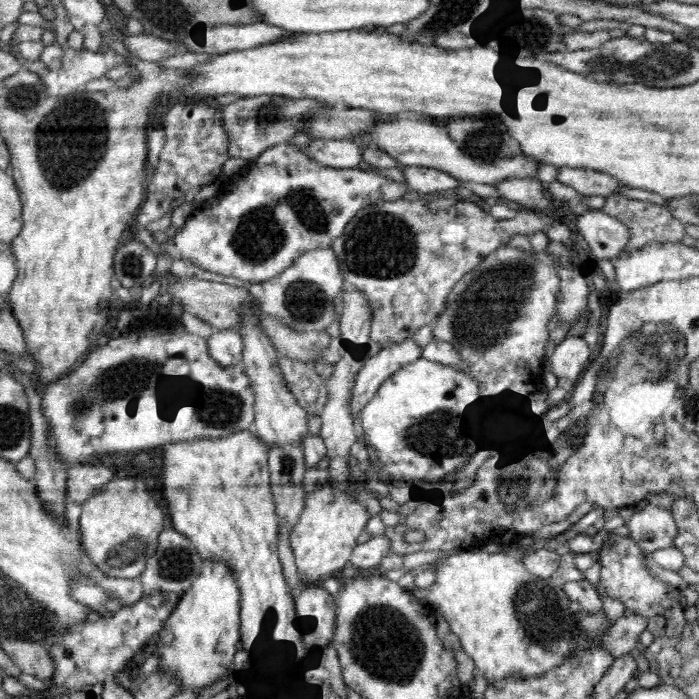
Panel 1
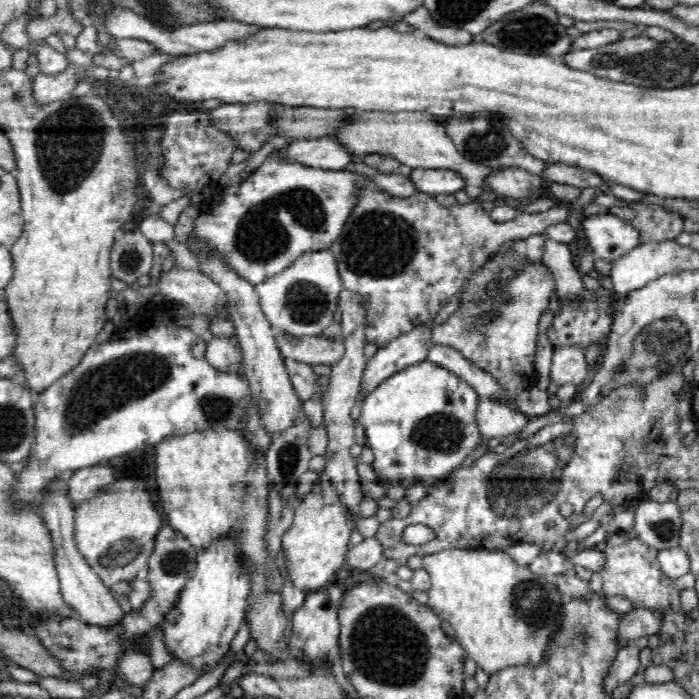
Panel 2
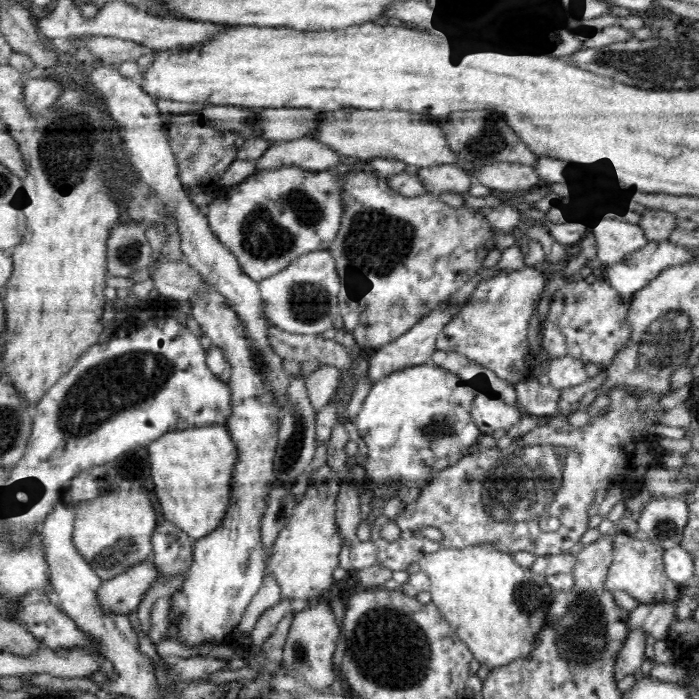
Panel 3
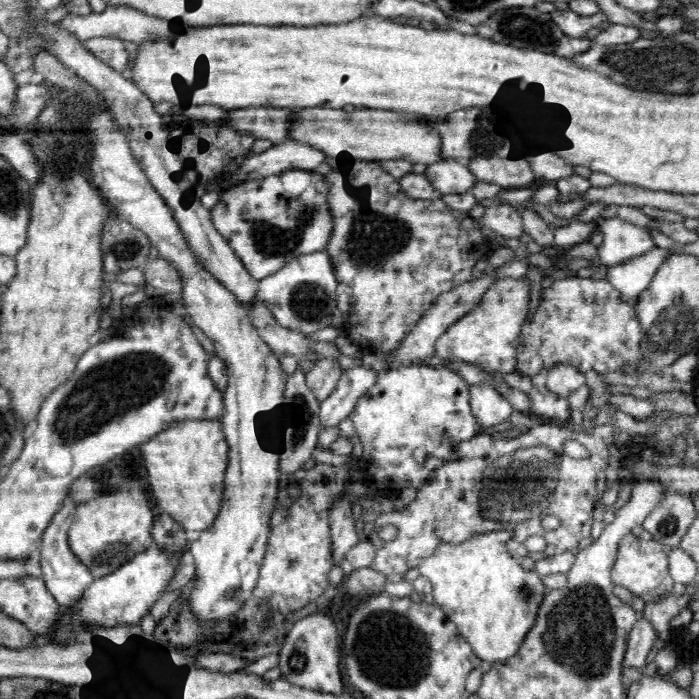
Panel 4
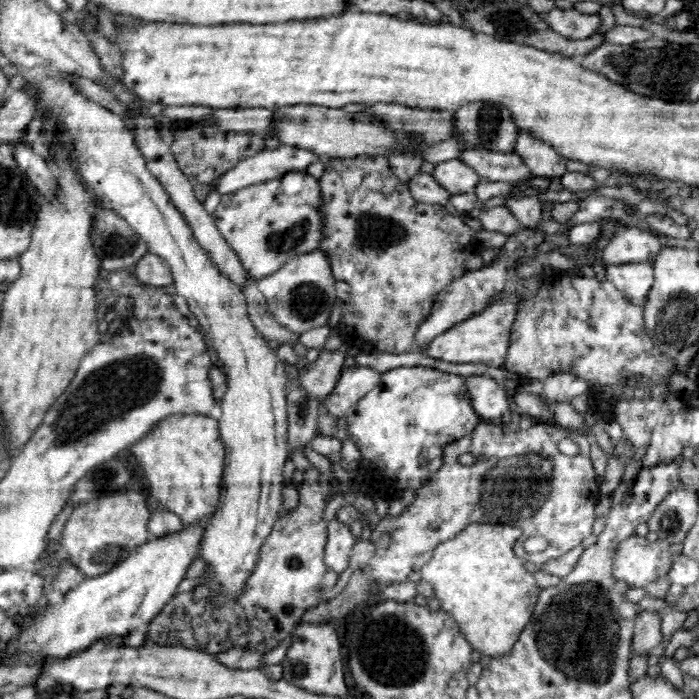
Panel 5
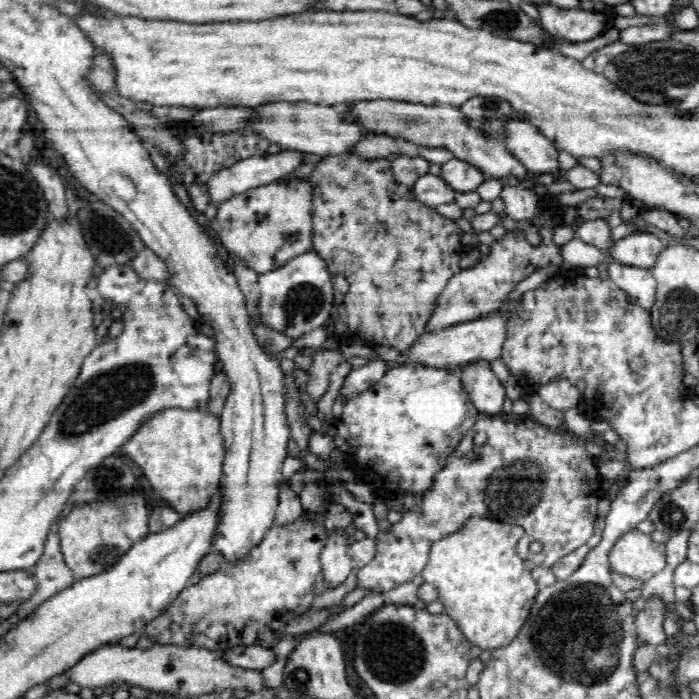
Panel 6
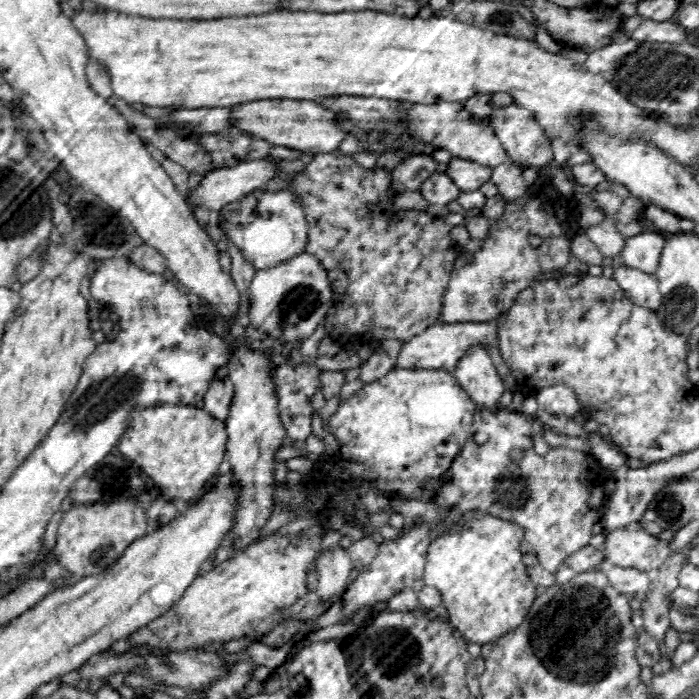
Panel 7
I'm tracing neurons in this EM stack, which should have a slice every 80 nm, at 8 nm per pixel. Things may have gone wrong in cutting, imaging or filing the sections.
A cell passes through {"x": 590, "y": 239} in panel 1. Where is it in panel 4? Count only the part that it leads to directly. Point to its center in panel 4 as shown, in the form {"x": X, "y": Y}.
{"x": 622, "y": 240}

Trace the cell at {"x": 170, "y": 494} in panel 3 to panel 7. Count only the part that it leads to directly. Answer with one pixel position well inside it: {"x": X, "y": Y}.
{"x": 180, "y": 447}

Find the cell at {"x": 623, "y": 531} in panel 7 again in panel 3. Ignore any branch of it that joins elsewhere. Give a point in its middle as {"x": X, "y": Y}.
{"x": 637, "y": 566}

